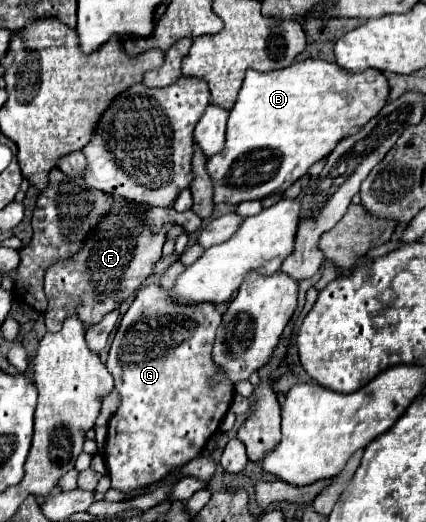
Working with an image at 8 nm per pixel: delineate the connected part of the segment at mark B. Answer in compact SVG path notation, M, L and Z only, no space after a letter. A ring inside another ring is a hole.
M310 58L266 74L248 70L238 100L230 110L224 150L206 160L206 170L214 182L214 204L226 202L236 206L244 200L262 200L276 192L282 194L300 176L304 176L314 162L328 156L344 136L356 132L376 116L386 104L386 96L388 82L384 74L370 68L360 74L350 74L334 62Z

